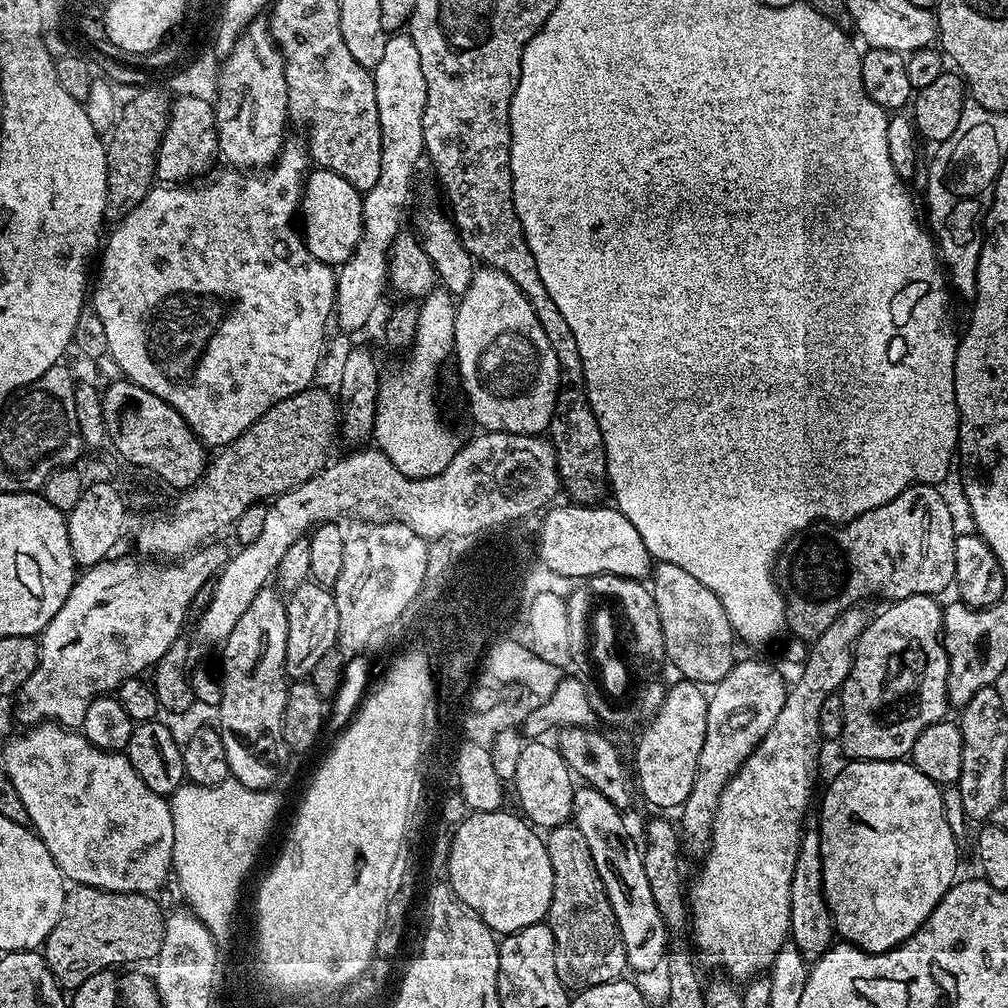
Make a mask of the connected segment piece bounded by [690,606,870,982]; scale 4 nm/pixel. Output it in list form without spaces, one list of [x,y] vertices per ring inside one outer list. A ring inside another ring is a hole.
[[[857,606],[846,610],[834,622],[830,622],[830,626],[826,626],[826,630],[822,630],[822,634],[808,649],[808,658],[802,665],[804,673],[800,676],[800,681],[794,683],[788,689],[788,697],[782,706],[782,711],[778,713],[778,718],[774,718],[772,729],[766,734],[766,738],[762,738],[762,742],[750,754],[750,758],[746,758],[746,762],[735,774],[730,778],[730,782],[726,786],[726,790],[722,790],[722,798],[720,805],[716,811],[716,817],[712,823],[712,839],[710,847],[707,849],[708,857],[704,860],[704,865],[700,868],[700,873],[696,876],[696,881],[690,884],[690,936],[694,941],[695,947],[705,952],[714,963],[720,968],[725,968],[727,975],[736,982],[747,982],[754,976],[767,973],[771,969],[774,958],[785,944],[789,943],[792,927],[790,926],[790,878],[794,878],[794,861],[798,859],[800,840],[806,827],[804,815],[808,812],[808,803],[812,800],[812,787],[816,784],[816,767],[820,764],[820,744],[822,745],[822,737],[818,730],[818,713],[822,711],[822,702],[826,702],[826,698],[837,695],[840,689],[844,687],[846,678],[852,669],[852,663],[856,657],[856,644],[860,641],[860,635],[866,630],[870,619],[869,613],[863,612],[863,607]]]

